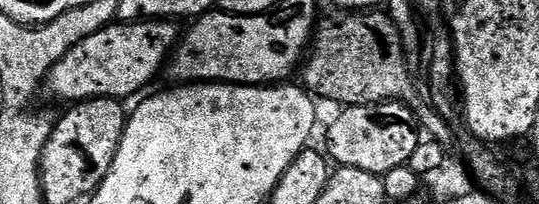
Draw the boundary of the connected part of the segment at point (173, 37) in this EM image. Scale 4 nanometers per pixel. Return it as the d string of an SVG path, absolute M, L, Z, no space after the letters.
M147 20L144 22L127 22L125 24L111 24L105 26L100 32L80 40L76 48L72 48L60 59L50 70L46 77L44 86L54 98L59 98L65 104L77 104L86 102L90 98L117 98L127 100L133 94L141 95L146 85L157 76L163 73L172 51L177 45L180 32L178 34L173 21L170 20Z

